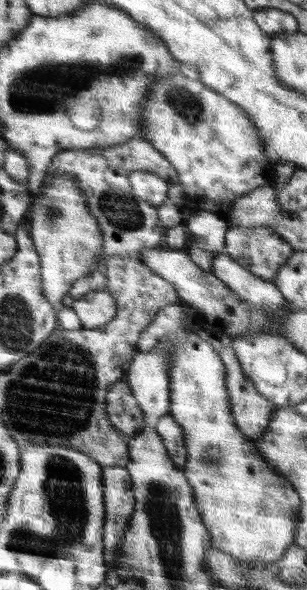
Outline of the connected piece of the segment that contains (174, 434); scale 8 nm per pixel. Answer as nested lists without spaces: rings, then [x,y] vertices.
[[[171,414],[155,423],[168,444],[172,460],[176,463],[178,469],[185,470],[189,459],[189,450],[183,426]]]

